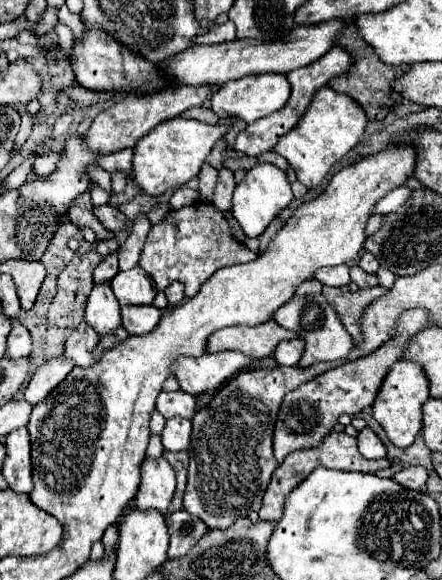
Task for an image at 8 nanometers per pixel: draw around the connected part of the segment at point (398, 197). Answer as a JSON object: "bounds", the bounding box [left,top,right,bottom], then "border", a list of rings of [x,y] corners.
{"bounds":[372,186,410,214],"border":[[[400,186],[400,188],[394,188],[386,198],[382,198],[380,202],[376,202],[372,214],[390,214],[394,210],[398,210],[408,198],[410,198],[410,188],[406,186]]]}

